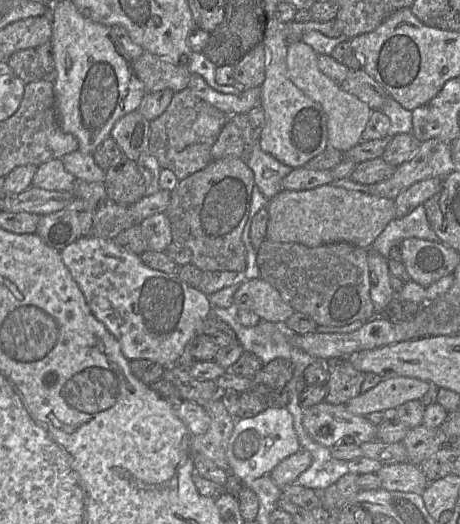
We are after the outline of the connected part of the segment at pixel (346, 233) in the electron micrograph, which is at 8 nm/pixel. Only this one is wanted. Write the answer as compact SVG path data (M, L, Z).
M323 185L311 190L283 190L267 204L269 221L266 239L300 243L308 247L346 242L369 249L387 224L396 217L394 200L361 191Z

